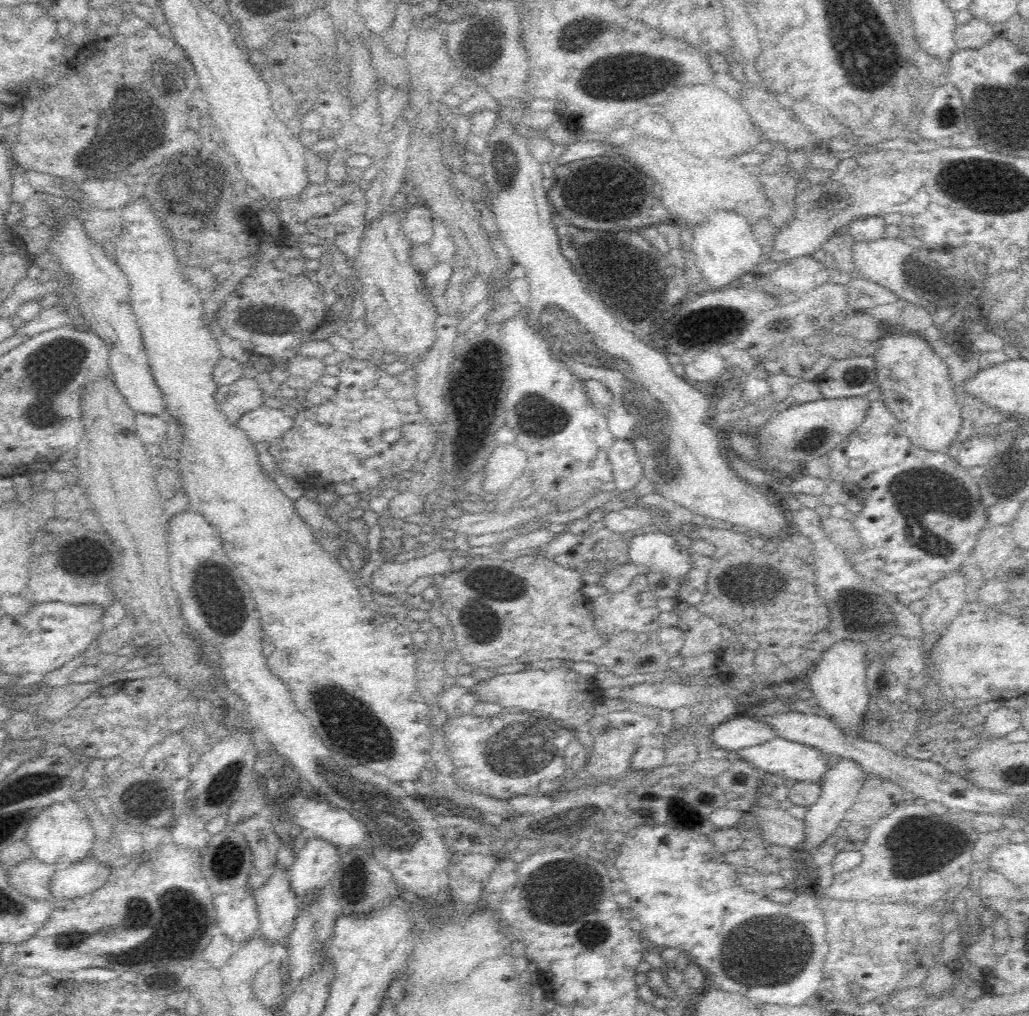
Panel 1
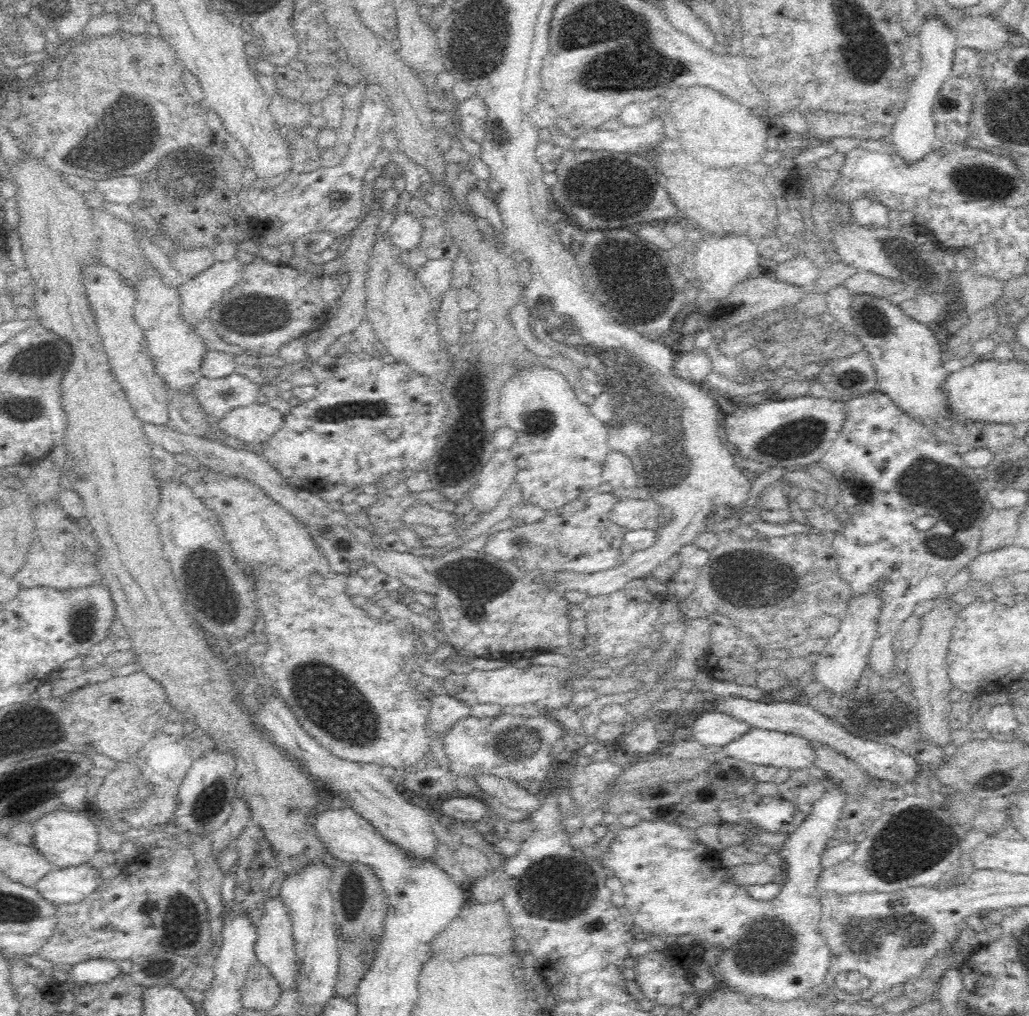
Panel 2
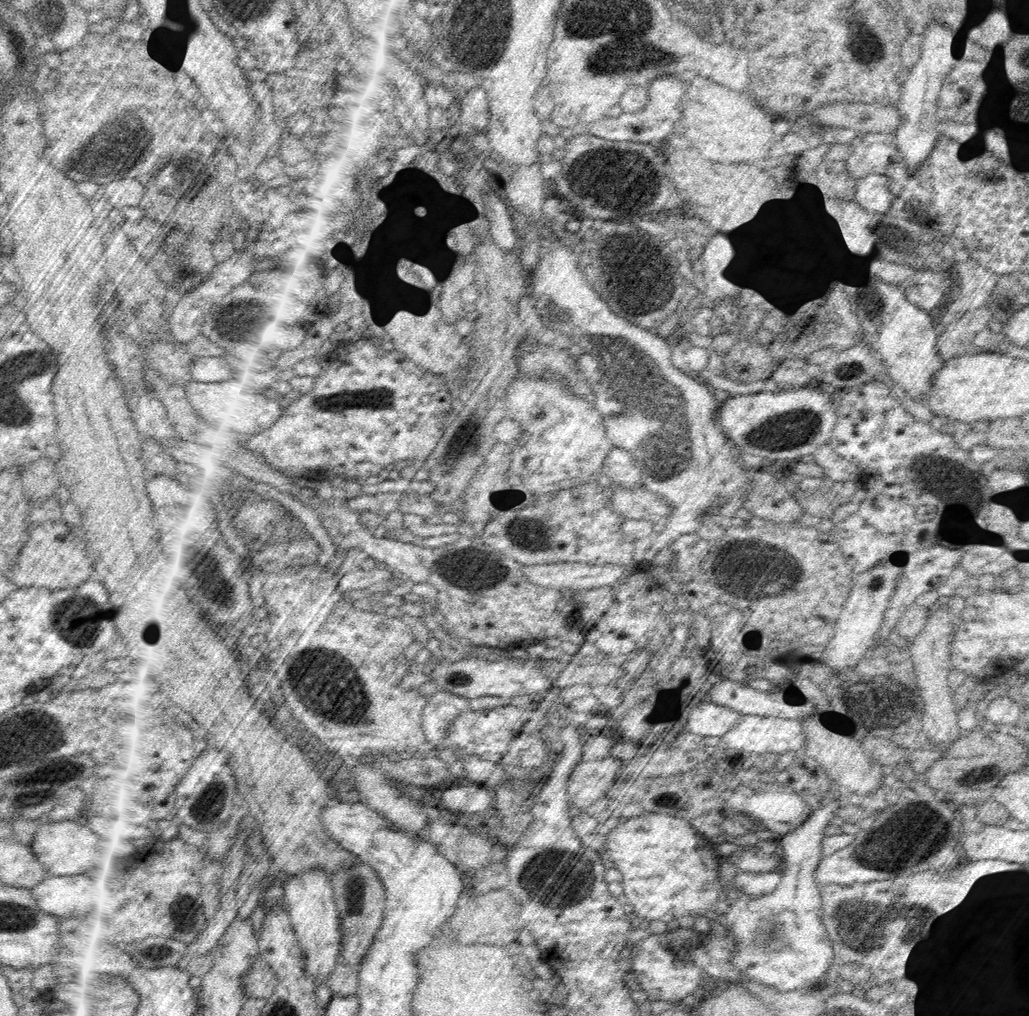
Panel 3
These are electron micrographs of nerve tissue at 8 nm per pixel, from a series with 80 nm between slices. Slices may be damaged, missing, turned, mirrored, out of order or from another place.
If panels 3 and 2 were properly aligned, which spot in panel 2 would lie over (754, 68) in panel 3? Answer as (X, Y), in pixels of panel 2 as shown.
(752, 76)

